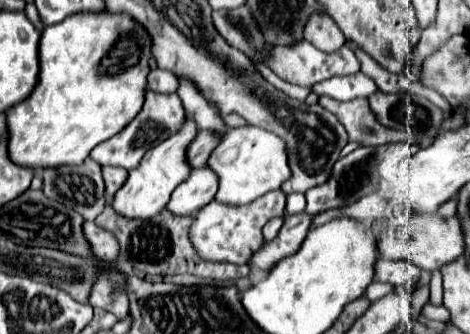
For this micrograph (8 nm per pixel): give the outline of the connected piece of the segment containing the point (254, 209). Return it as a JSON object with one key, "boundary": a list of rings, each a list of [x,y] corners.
{"boundary":[[[281,189],[269,191],[263,197],[255,199],[253,203],[233,207],[219,201],[211,201],[205,205],[191,225],[191,243],[199,251],[199,255],[207,261],[229,261],[235,265],[243,265],[251,259],[255,251],[263,245],[263,225],[273,217],[285,215],[285,193]]]}

